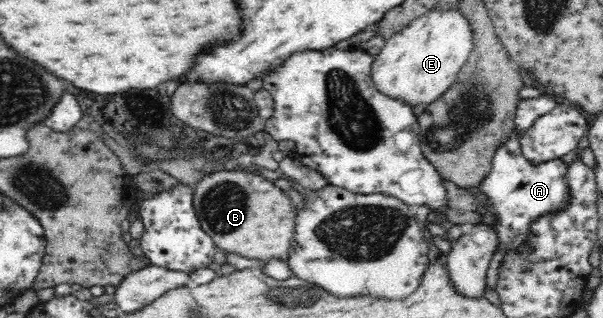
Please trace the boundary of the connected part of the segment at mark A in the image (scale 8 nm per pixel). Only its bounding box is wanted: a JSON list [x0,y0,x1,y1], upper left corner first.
[478,95,571,256]

